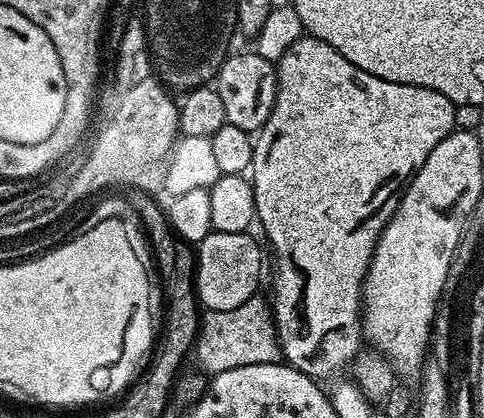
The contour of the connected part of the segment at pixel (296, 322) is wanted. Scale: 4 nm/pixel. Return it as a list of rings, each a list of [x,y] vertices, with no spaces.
[[[304,33],[294,41],[275,64],[276,69],[276,100],[267,121],[261,125],[255,136],[252,148],[254,157],[250,168],[250,178],[256,202],[256,217],[259,226],[264,226],[264,235],[276,254],[276,272],[272,275],[272,319],[276,323],[277,337],[283,358],[288,366],[306,373],[312,379],[325,381],[336,375],[360,354],[362,350],[362,288],[376,242],[386,229],[390,217],[400,204],[402,185],[407,184],[417,169],[434,153],[434,145],[451,135],[456,127],[456,104],[451,103],[442,93],[434,89],[426,89],[418,85],[406,85],[394,81],[382,81],[382,77],[374,77],[374,73],[366,73],[366,69],[358,69],[358,65],[350,65],[338,49],[326,45],[326,41],[315,39]]]

